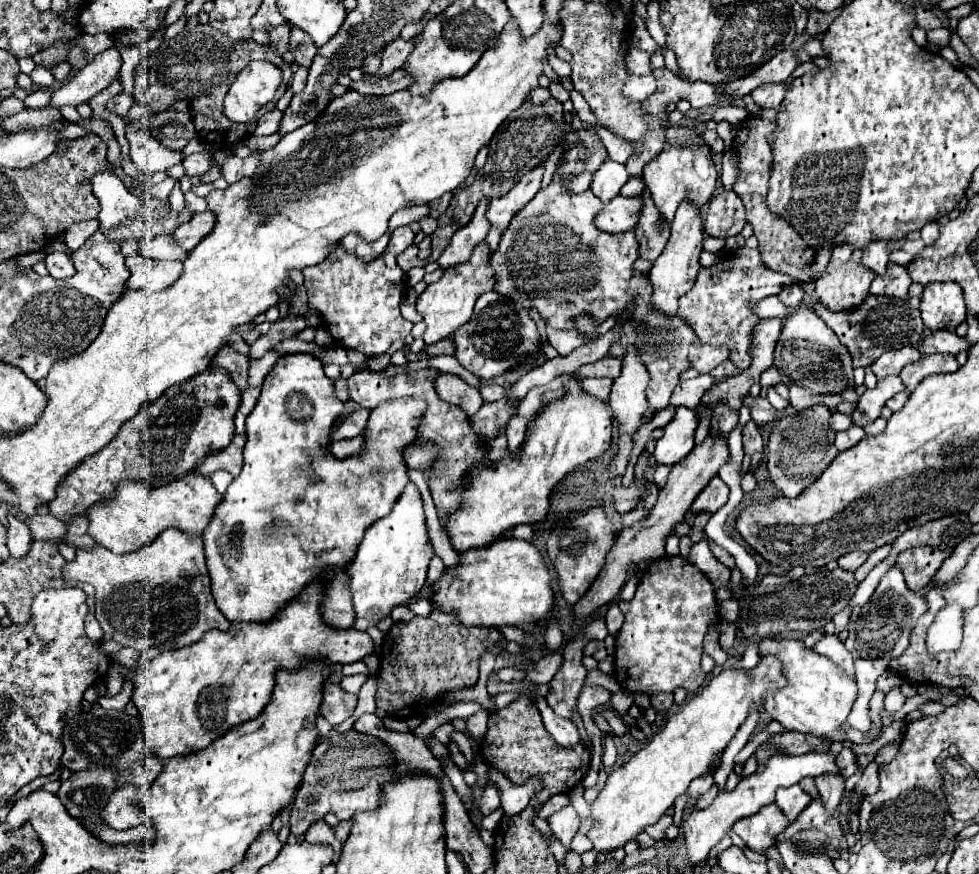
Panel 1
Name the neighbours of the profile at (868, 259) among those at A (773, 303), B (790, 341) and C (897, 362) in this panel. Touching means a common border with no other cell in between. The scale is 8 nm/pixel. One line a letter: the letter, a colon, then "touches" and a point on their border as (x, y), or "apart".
A: apart
B: apart
C: apart

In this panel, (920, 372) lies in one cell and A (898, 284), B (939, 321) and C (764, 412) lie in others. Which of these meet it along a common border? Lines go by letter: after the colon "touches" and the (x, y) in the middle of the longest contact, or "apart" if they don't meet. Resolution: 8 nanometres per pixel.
A: apart
B: apart
C: apart

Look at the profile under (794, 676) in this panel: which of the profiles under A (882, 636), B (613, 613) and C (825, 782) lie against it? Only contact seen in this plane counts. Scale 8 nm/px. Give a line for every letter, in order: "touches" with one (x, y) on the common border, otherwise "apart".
A: touches (853, 703)
B: apart
C: apart

